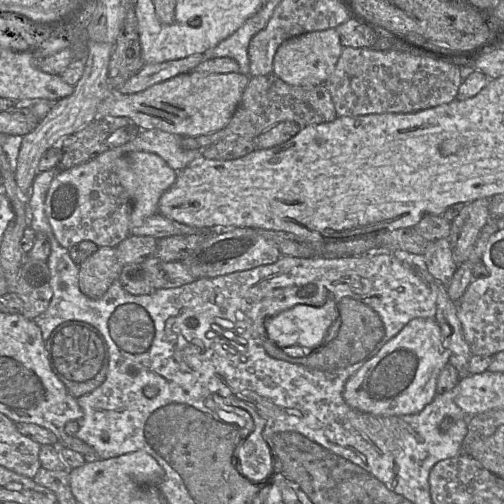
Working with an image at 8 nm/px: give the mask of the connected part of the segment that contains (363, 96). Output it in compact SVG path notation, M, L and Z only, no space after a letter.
M343 47L334 72L324 83L338 116L413 113L452 102L462 83L459 66L433 55L398 50Z

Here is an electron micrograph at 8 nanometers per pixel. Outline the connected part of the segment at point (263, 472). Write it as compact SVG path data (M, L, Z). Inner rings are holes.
M249 431L238 446L238 469L254 484L264 484L276 474L274 459L263 431Z

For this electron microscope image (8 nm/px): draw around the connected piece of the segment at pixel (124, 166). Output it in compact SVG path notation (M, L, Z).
M144 151L131 152L120 157L117 160L117 174L132 202L130 231L132 228L141 226L150 216L158 213L160 197L175 183L177 178L177 172L163 158Z

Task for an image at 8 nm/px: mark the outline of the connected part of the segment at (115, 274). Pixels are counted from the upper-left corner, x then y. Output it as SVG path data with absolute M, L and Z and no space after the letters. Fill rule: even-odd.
M99 247L80 265L79 288L91 299L100 299L111 284L119 278L123 265L115 247Z

